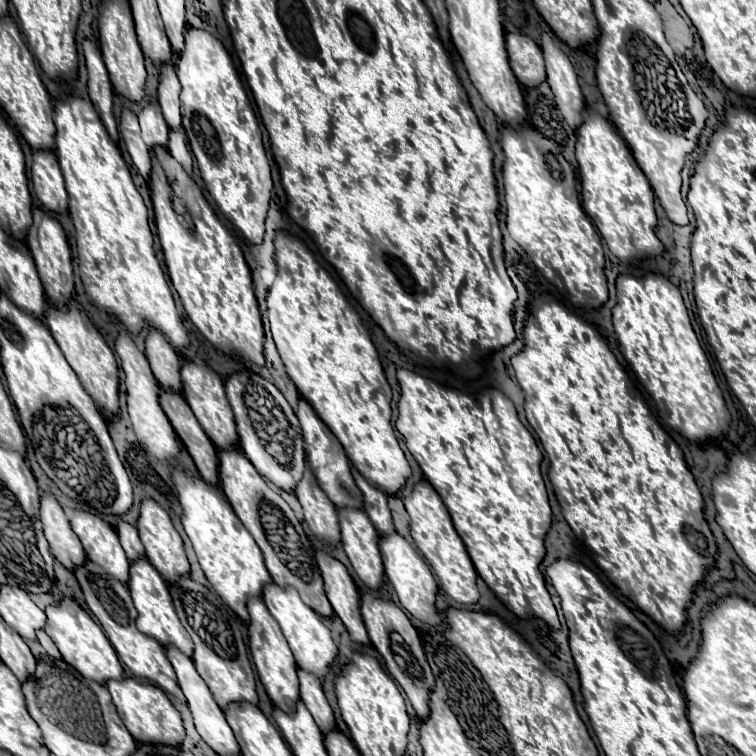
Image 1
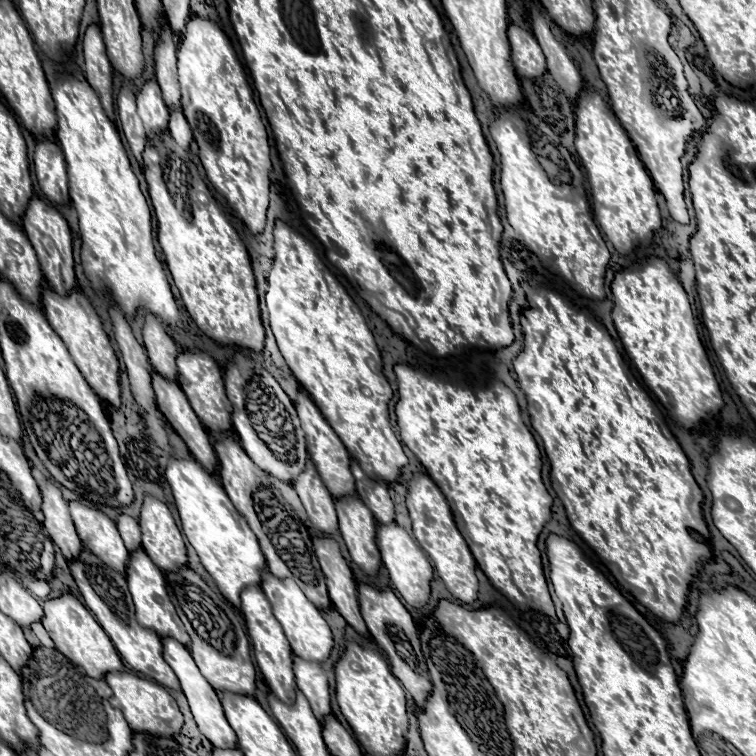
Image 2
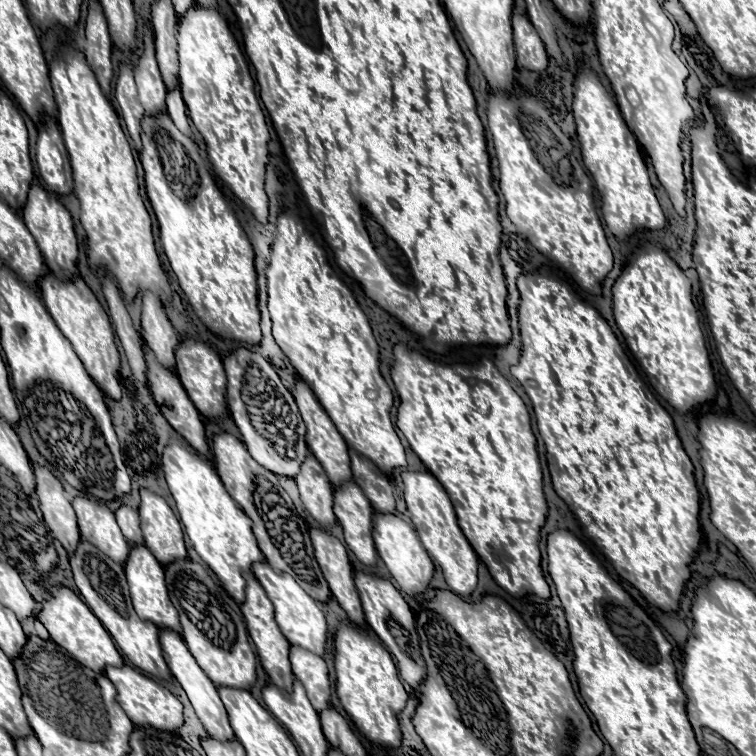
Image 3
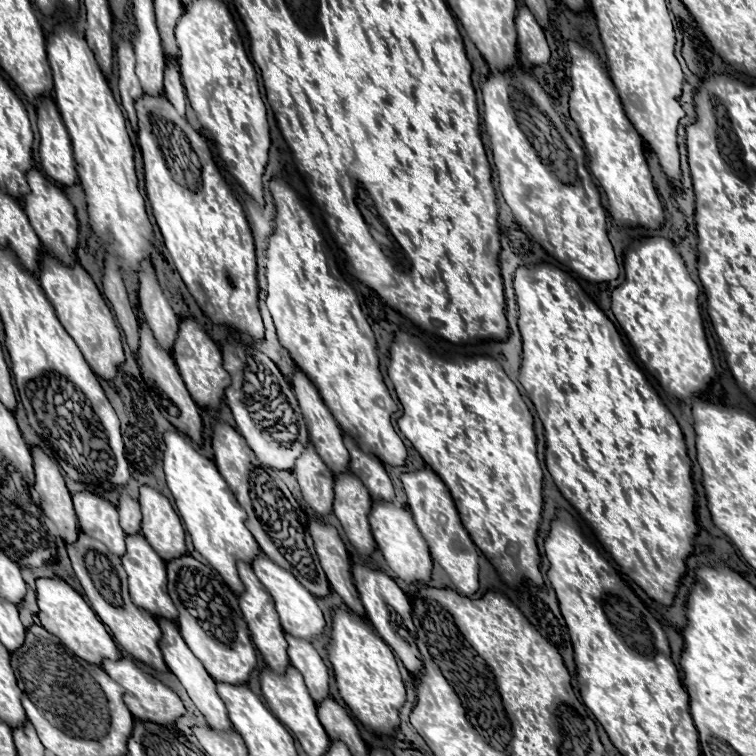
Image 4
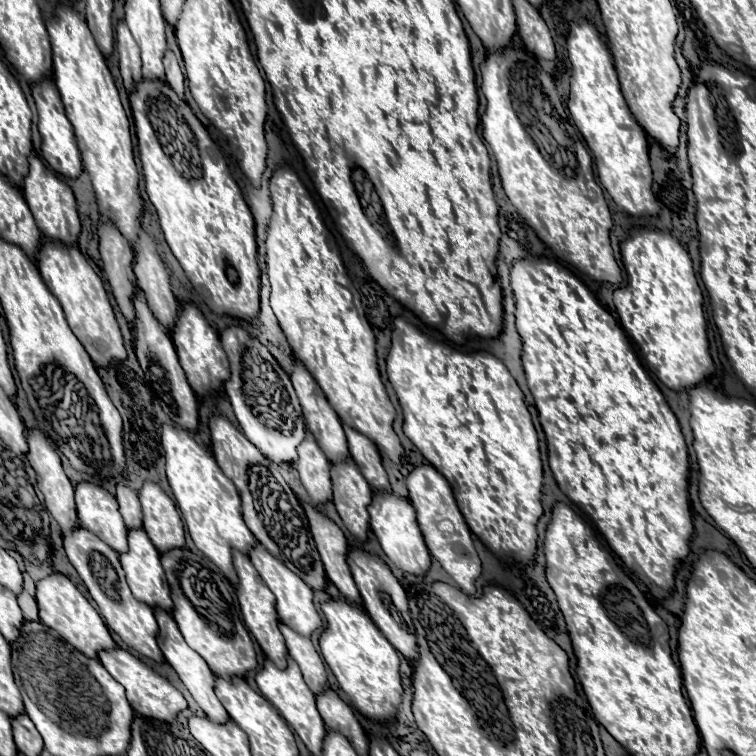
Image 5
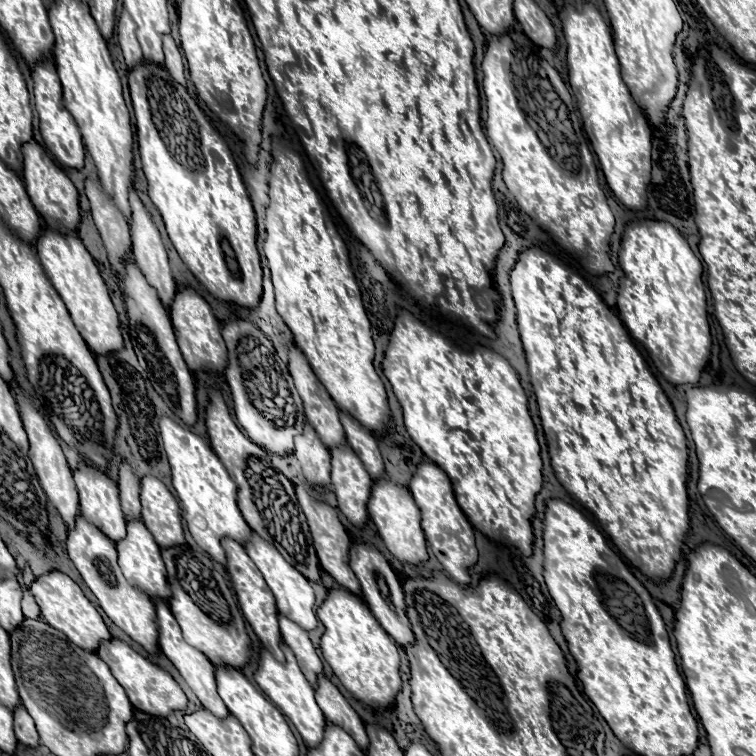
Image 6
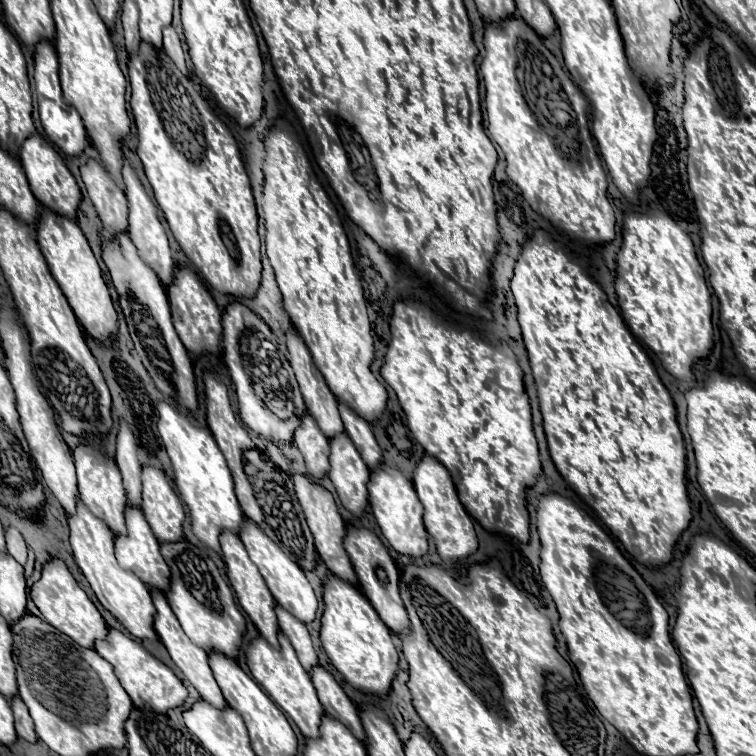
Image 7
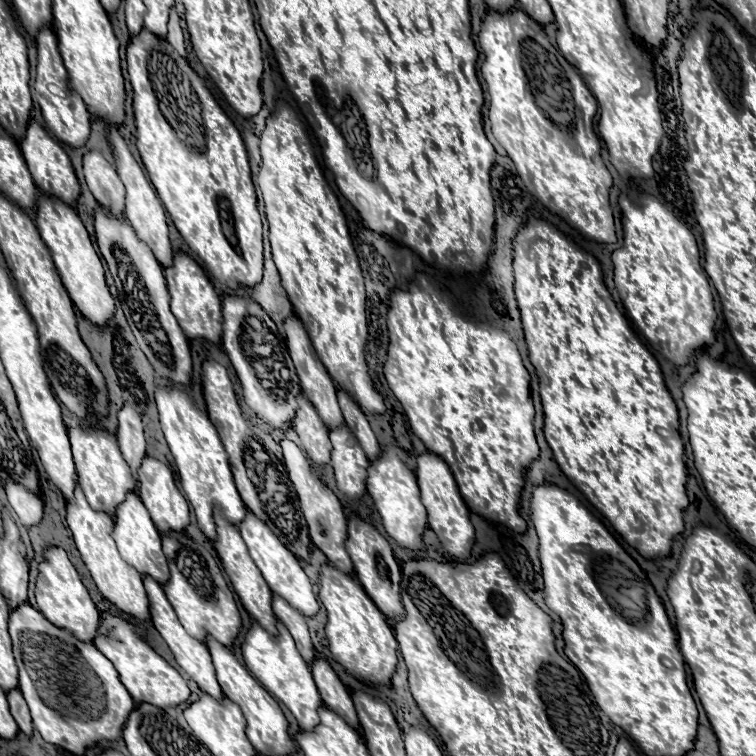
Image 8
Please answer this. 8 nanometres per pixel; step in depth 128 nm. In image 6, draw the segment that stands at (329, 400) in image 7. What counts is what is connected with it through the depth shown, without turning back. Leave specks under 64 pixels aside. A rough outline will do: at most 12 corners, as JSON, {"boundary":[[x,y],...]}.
{"boundary":[[290,346],[288,370],[304,400],[306,420],[332,448],[346,444],[338,408]]}

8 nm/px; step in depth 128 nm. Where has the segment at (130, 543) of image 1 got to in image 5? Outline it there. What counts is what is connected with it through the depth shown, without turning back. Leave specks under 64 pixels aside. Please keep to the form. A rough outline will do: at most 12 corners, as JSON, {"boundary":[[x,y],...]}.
{"boundary":[[118,484],[120,514],[128,528],[142,528],[138,494]]}

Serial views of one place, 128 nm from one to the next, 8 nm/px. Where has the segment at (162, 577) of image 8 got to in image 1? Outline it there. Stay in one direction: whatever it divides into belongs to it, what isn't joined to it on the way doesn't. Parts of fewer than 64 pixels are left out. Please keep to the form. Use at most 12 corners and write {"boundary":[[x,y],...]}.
{"boundary":[[144,556],[128,588],[138,630],[192,656],[166,580]]}

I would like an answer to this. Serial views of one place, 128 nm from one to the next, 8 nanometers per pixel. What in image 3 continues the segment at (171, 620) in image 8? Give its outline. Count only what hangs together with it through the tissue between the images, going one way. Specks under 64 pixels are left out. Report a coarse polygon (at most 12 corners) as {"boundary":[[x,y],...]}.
{"boundary":[[160,630],[164,660],[216,740],[234,740],[212,680],[182,636]]}

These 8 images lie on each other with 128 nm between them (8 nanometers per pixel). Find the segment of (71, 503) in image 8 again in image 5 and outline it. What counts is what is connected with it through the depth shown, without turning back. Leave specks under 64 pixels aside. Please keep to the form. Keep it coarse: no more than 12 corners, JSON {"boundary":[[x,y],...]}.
{"boundary":[[86,528],[66,554],[110,630],[162,662],[154,610],[122,588],[118,552]]}

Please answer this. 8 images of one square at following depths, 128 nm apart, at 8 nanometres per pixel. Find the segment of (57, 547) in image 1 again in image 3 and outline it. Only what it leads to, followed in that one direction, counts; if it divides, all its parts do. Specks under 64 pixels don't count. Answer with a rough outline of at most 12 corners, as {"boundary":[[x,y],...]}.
{"boundary":[[34,476],[46,528],[68,552],[80,542],[76,514],[60,480]]}

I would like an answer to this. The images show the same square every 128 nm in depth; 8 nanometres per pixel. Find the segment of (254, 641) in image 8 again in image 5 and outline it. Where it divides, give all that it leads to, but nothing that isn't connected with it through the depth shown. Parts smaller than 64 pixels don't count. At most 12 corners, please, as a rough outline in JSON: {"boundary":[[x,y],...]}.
{"boundary":[[270,660],[256,674],[262,696],[320,754],[326,728],[298,664]]}

